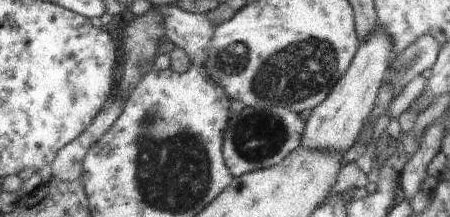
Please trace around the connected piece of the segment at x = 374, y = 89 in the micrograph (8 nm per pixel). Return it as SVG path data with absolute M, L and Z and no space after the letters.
M375 25L375 31L369 33L367 39L363 39L363 43L359 44L351 65L347 67L343 77L331 89L331 93L323 103L312 109L304 125L300 147L344 153L355 145L363 129L363 123L367 121L377 103L379 87L387 77L391 51L393 51L391 37L379 25Z

